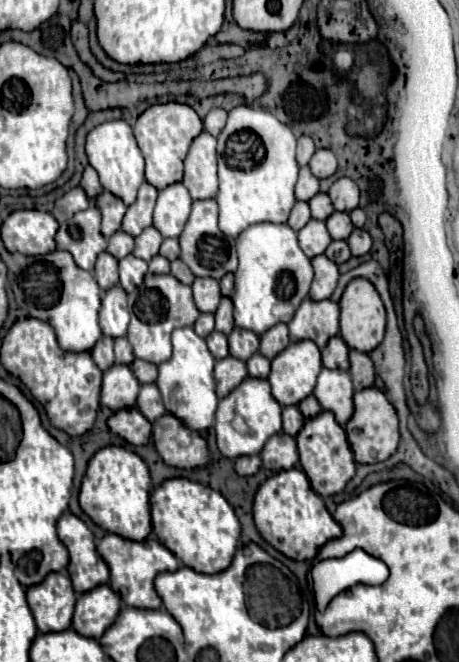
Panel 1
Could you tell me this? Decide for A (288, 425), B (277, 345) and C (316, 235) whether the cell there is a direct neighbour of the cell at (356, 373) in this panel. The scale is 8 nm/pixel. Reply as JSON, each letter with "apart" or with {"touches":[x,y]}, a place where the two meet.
{"A":"apart","B":"apart","C":"apart"}

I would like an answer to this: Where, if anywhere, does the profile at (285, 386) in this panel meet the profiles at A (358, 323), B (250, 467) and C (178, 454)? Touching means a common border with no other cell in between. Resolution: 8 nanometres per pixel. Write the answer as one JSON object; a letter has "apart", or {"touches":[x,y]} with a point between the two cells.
{"A":"apart","B":"apart","C":"apart"}

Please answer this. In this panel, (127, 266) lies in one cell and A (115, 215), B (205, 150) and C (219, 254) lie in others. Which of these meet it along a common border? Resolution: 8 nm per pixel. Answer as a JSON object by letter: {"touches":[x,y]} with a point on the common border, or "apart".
{"A":"apart","B":"apart","C":"apart"}

